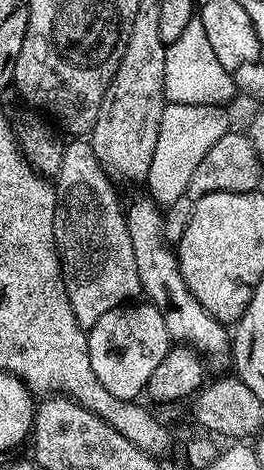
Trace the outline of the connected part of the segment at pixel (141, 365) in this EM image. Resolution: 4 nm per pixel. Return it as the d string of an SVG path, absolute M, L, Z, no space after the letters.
M126 303L107 311L107 315L103 315L87 331L91 371L95 371L95 379L99 379L111 395L119 395L119 399L124 401L144 394L151 371L159 367L163 355L167 355L171 347L171 338L165 330L161 312L151 303L137 304L141 303Z

